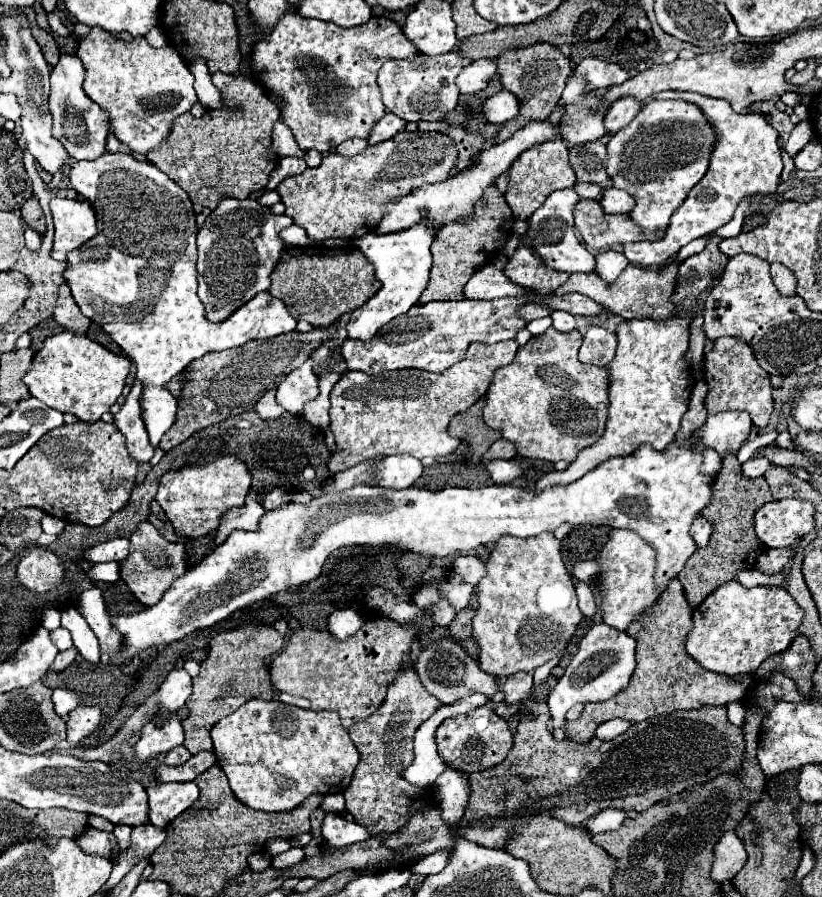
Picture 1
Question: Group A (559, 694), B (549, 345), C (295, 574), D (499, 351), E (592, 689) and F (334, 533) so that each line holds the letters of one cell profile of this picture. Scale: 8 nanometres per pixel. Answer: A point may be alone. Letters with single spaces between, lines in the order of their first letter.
A E
B
C F
D

